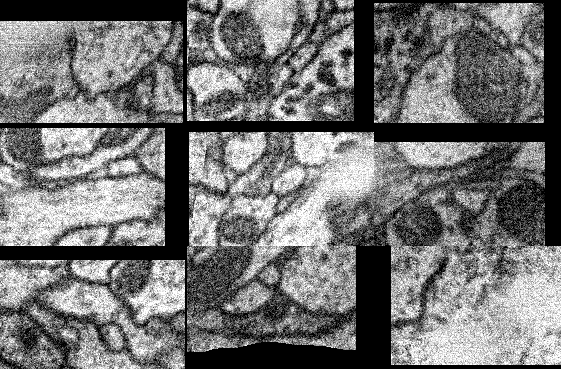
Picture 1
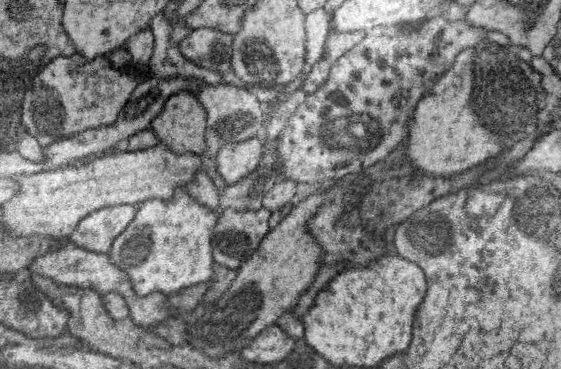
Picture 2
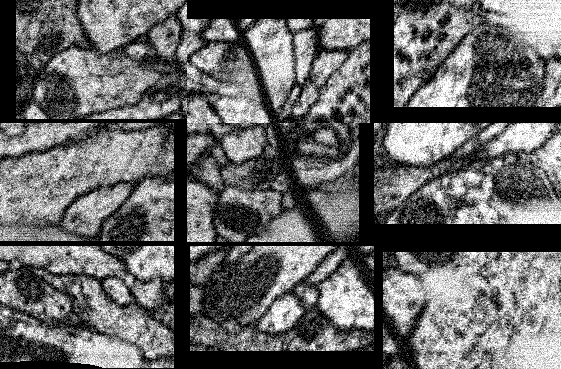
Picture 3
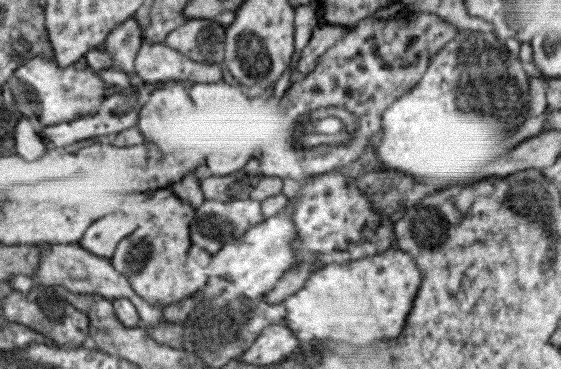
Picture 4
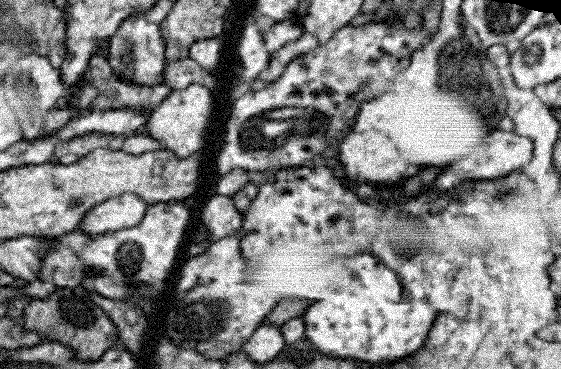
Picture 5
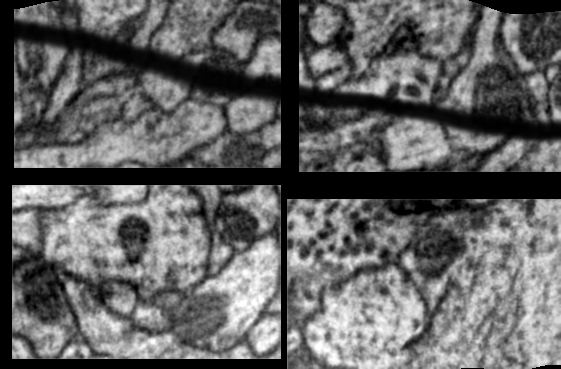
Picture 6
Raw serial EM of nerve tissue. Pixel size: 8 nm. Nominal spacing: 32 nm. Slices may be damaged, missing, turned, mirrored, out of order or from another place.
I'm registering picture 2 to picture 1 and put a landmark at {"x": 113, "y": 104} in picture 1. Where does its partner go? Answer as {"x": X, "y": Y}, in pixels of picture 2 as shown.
{"x": 113, "y": 62}

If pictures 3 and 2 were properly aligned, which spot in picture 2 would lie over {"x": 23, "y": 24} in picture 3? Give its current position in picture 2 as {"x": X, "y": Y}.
{"x": 12, "y": 31}

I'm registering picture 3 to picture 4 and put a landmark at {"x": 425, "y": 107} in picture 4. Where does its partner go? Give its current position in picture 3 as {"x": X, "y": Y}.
{"x": 438, "y": 101}

